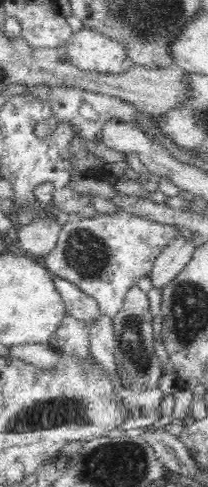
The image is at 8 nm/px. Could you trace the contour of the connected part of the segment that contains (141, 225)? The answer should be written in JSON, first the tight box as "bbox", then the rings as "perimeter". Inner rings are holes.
{"bbox":[45,210,179,318],"perimeter":[[[90,210],[80,217],[72,216],[62,225],[56,246],[45,255],[46,267],[54,275],[75,282],[97,301],[101,314],[114,318],[123,307],[127,290],[137,284],[138,279],[152,273],[157,256],[179,235],[179,229],[125,210],[115,213]]]}

